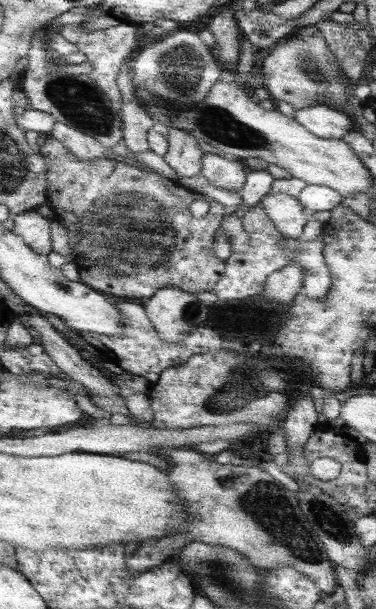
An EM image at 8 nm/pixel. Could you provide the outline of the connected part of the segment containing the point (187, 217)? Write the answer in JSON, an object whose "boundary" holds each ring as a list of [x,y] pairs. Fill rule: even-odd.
{"boundary":[[[53,136],[47,137],[47,141],[45,144],[42,144],[39,151],[45,156],[46,164],[50,166],[48,176],[46,176],[46,202],[53,208],[55,216],[57,216],[57,219],[54,222],[60,222],[69,232],[69,245],[74,251],[74,262],[77,266],[79,280],[82,284],[86,284],[86,286],[100,291],[101,293],[105,293],[109,297],[126,296],[126,298],[150,298],[154,293],[164,287],[178,287],[180,290],[189,292],[193,295],[197,292],[210,292],[220,278],[222,278],[225,263],[219,261],[215,257],[213,251],[215,233],[219,228],[221,218],[226,214],[225,208],[219,202],[216,202],[213,198],[210,198],[205,194],[203,195],[200,192],[192,191],[180,182],[168,180],[155,172],[145,172],[145,170],[140,170],[140,168],[134,168],[134,166],[130,166],[128,163],[114,161],[108,158],[80,160]],[[195,200],[204,200],[204,202],[208,202],[209,210],[202,218],[193,217],[188,209],[188,206]]]}

